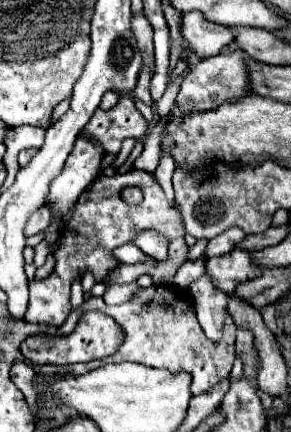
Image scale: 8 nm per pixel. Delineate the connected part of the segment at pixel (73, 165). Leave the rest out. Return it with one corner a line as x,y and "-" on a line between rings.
79,134
63,172
53,180
51,190
47,194
49,208
53,214
67,214
85,188
99,176
103,160
103,148
95,146
93,140
85,134

